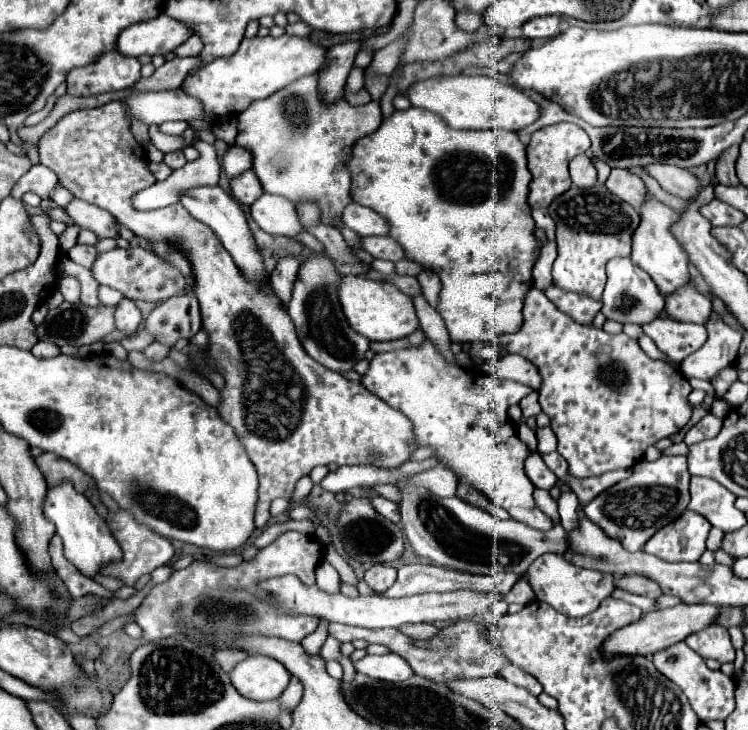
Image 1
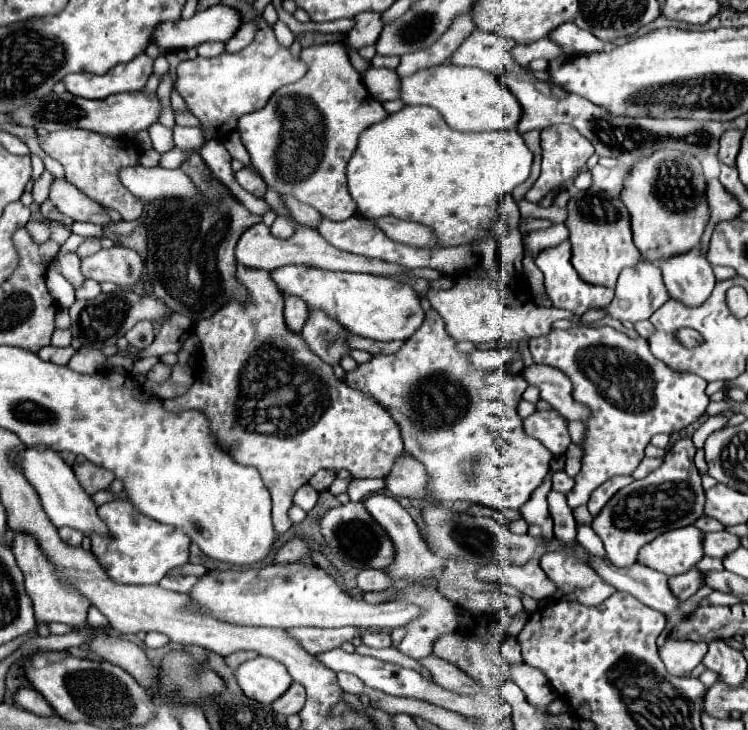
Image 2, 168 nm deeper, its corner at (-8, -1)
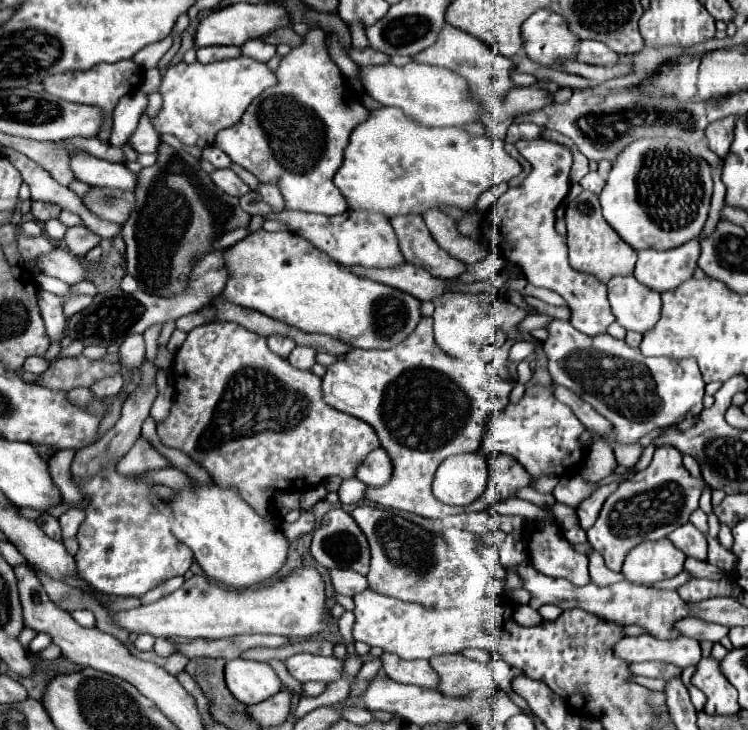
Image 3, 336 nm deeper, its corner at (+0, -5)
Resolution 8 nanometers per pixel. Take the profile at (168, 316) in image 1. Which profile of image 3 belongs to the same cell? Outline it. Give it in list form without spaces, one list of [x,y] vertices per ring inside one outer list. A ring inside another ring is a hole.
[[[84,355],[62,357],[54,361],[34,383],[48,387],[52,391],[70,391],[74,387],[90,387],[102,377],[120,373],[120,365],[110,365],[104,361],[90,361]]]

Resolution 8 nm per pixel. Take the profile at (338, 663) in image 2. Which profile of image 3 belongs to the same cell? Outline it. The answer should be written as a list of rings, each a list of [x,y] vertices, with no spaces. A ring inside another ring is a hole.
[[[300,653],[300,655],[288,657],[284,663],[288,667],[288,673],[300,683],[306,683],[306,681],[330,683],[330,681],[336,681],[342,673],[342,661],[336,657]]]

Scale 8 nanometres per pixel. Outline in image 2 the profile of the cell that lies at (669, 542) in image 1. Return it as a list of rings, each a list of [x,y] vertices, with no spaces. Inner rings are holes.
[[[696,525],[666,531],[640,549],[638,561],[668,577],[682,575],[704,557],[704,537]]]

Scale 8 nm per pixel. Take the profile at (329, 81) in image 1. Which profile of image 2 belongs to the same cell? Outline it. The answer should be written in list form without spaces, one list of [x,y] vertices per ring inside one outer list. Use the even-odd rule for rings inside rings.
[[[360,13],[356,17],[354,29],[346,37],[346,45],[352,51],[358,51],[366,45],[374,45],[374,41],[380,37],[380,33],[382,33],[380,13]]]

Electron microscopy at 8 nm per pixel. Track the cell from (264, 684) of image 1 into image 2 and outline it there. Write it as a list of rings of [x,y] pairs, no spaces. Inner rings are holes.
[[[256,657],[242,663],[234,675],[244,695],[260,703],[276,701],[292,685],[292,677],[286,667],[268,657]]]

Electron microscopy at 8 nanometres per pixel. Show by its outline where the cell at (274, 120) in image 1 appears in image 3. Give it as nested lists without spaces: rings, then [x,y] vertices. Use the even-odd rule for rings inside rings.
[[[310,29],[306,35],[306,41],[292,49],[290,55],[282,57],[278,69],[274,71],[278,83],[274,87],[264,89],[246,109],[242,119],[220,131],[214,139],[214,145],[222,149],[232,163],[244,167],[252,175],[258,177],[262,183],[274,183],[278,185],[284,201],[288,207],[284,209],[296,209],[296,211],[308,211],[308,213],[322,213],[322,215],[340,215],[348,209],[348,201],[344,201],[344,195],[336,189],[332,183],[334,173],[340,169],[344,159],[344,149],[348,145],[348,137],[352,129],[362,123],[368,117],[368,109],[364,109],[358,103],[358,93],[348,87],[348,83],[342,79],[340,69],[330,59],[326,45],[324,45],[326,33],[322,29]]]

